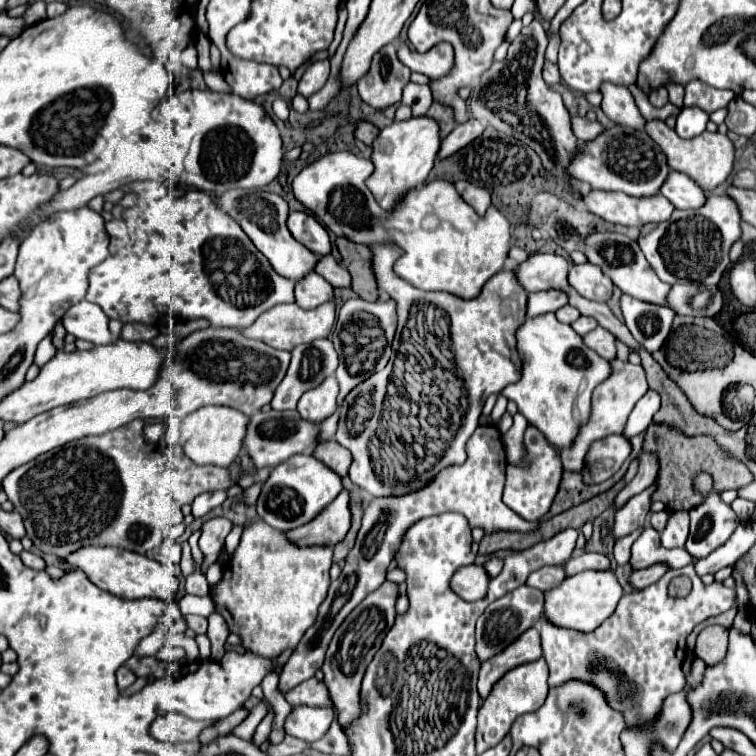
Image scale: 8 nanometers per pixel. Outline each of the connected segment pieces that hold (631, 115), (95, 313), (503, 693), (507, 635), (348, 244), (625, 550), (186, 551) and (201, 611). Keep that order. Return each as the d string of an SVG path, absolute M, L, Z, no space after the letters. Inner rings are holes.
M602 83L600 93L602 93L600 107L616 125L626 125L626 127L634 127L634 129L644 127L646 121L642 119L628 87Z
M80 301L72 305L62 319L66 333L74 335L76 339L90 341L94 345L108 345L114 341L114 335L108 329L108 317L98 309L98 305Z
M540 657L534 663L524 663L520 667L514 667L510 673L506 673L492 689L492 693L484 699L484 703L478 709L478 731L476 731L476 753L484 753L486 749L500 743L512 723L518 715L532 713L534 709L540 709L542 701L548 695L548 665L544 657Z
M522 585L522 587L514 589L512 593L506 593L504 597L490 603L486 607L486 611L478 617L478 623L476 623L476 655L478 655L478 659L488 661L490 657L504 651L512 641L516 641L526 629L534 627L534 623L542 615L542 597L544 597L542 591Z
M340 237L336 239L336 247L342 255L342 265L348 269L352 277L352 291L364 301L378 301L378 289L370 267L368 247Z
M643 528L636 529L634 533L630 533L630 535L626 535L626 537L622 537L622 539L616 541L616 545L614 545L614 557L616 557L618 565L624 565L624 563L628 561L628 557L630 557L630 547L632 547L632 543L636 541L642 531Z
M184 543L182 545L182 575L190 575L194 571L194 561L192 561L192 553L190 553L190 545Z
M184 595L178 601L178 607L180 607L180 613L182 615L202 615L202 617L210 617L216 611L214 601L212 601L210 595L204 595L204 597Z

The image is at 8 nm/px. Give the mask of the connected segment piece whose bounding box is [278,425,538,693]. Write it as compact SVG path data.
M494 425L478 427L466 445L468 445L468 459L462 465L454 465L450 469L444 469L444 473L438 473L438 477L434 477L434 481L426 485L426 489L418 493L408 493L402 497L376 497L366 505L366 513L362 517L362 527L358 531L356 545L348 553L346 565L340 577L330 583L328 595L318 609L318 617L314 625L300 639L298 647L294 649L288 663L280 671L280 683L278 683L280 693L288 693L302 681L314 677L316 669L322 667L322 661L334 631L368 593L376 591L384 583L386 569L394 559L394 553L398 551L404 531L414 521L422 517L454 511L454 513L462 513L472 527L482 527L486 531L490 529L530 531L538 528L537 522L524 521L520 515L516 515L510 507L502 503L506 455L500 441L500 431Z

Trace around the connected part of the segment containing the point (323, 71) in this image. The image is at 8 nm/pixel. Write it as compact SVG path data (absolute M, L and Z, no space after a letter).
M322 59L322 61L312 61L302 77L300 77L300 83L298 83L298 93L302 93L304 97L310 97L312 93L316 93L318 89L322 89L322 85L328 81L330 77L330 65L328 65L328 59Z

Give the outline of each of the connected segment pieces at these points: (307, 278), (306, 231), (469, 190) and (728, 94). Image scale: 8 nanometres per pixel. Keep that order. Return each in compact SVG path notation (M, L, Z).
M308 273L294 285L294 299L302 309L316 309L318 305L326 303L332 293L332 285L318 273Z
M294 211L288 215L288 231L294 235L298 243L302 243L306 249L318 255L330 253L330 237L326 229L310 215L304 211Z
M458 181L456 183L456 191L460 193L462 199L468 201L468 205L474 207L474 211L482 217L486 213L486 209L490 207L490 193L484 187L476 187L468 181Z
M692 79L684 85L686 95L684 95L684 107L700 107L706 113L712 113L716 109L722 109L728 105L728 101L732 101L734 93L732 91L718 91L710 85L706 85L704 81Z

